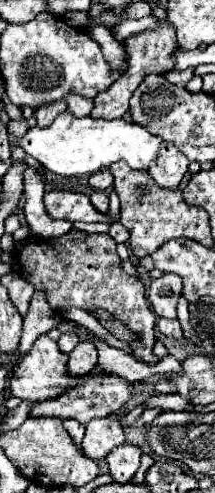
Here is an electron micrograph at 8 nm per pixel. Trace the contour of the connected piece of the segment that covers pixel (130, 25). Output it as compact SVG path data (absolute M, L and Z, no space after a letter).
M143 17L143 19L125 19L125 21L121 21L117 27L115 27L115 39L117 41L123 41L125 37L129 37L129 35L137 35L137 33L141 33L141 31L145 31L145 29L153 29L157 25L157 19L155 17Z

